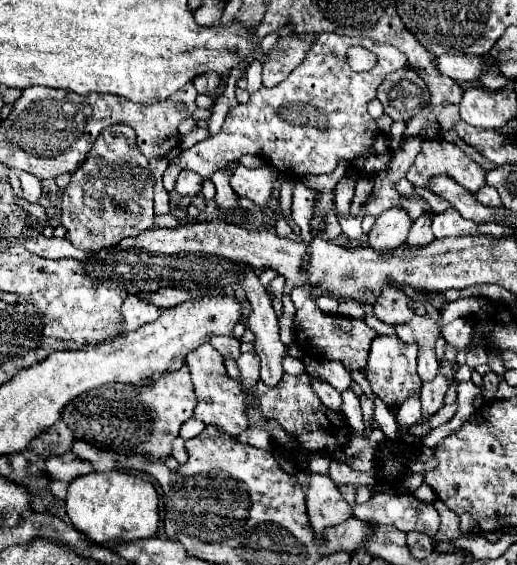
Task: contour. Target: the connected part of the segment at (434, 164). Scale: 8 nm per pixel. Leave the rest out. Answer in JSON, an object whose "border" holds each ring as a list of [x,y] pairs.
{"border":[[[423,140],[421,152],[417,154],[413,166],[407,172],[407,180],[415,186],[427,188],[429,178],[435,174],[449,174],[457,184],[469,192],[481,190],[485,186],[485,170],[473,162],[473,158],[447,140]]]}

